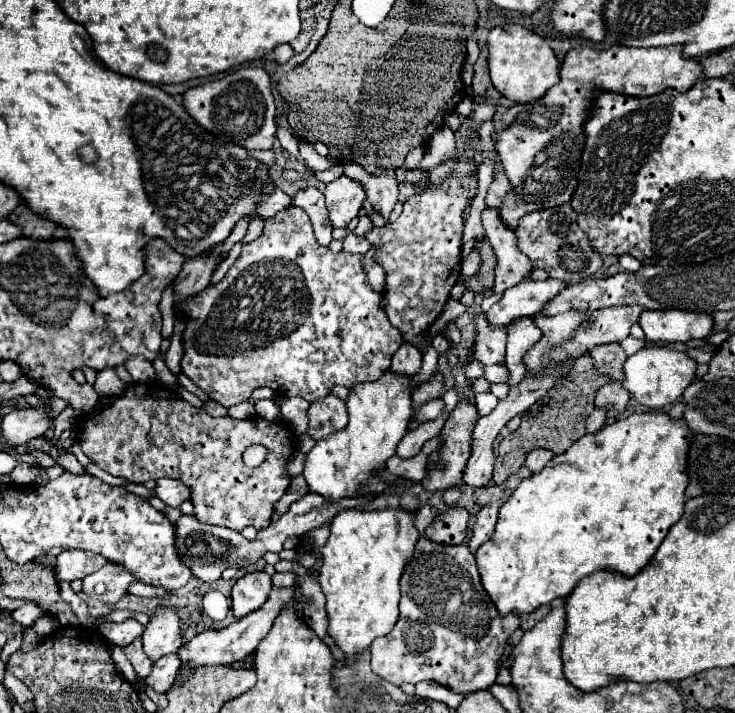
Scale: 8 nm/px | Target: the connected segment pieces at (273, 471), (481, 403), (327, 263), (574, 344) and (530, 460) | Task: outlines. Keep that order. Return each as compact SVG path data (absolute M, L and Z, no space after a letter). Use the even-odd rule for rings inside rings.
M134 384L134 386L128 386L124 390L122 396L116 396L112 398L112 404L106 406L106 408L96 408L88 414L82 414L78 418L78 428L82 432L82 440L80 440L80 446L82 446L82 452L94 460L96 466L100 466L102 470L114 474L114 476L122 476L130 482L140 482L144 484L146 480L158 480L164 477L176 478L184 484L188 484L188 487L192 490L190 500L194 504L194 514L196 518L200 518L200 522L206 522L206 524L216 524L216 526L226 526L226 528L232 528L232 530L244 530L246 526L254 526L256 530L262 530L262 528L268 528L270 522L272 522L272 514L274 514L274 502L284 494L284 490L288 488L290 484L290 478L284 476L284 466L288 462L288 458L292 458L294 454L294 444L292 444L292 432L286 424L268 424L266 420L260 420L260 418L250 418L250 420L234 420L230 416L224 416L224 418L212 418L208 414L204 414L204 410L198 410L198 408L192 408L186 400L182 398L162 398L162 396L156 396L156 392L148 392L148 388L144 390L144 384ZM252 444L262 444L268 448L268 458L258 466L258 468L246 468L244 462L242 462L242 452L252 446Z
M484 392L484 394L476 394L476 408L480 416L490 414L498 404L498 398L492 392Z
M288 208L282 210L280 214L268 218L268 222L264 222L264 232L260 238L256 238L254 242L248 242L242 250L242 254L238 256L238 260L234 262L234 266L226 272L226 276L218 282L218 284L210 284L208 288L204 288L200 294L194 294L190 300L182 300L176 306L176 316L184 318L184 332L182 332L182 344L184 344L184 356L180 360L182 372L198 386L202 388L212 400L216 400L222 406L234 406L240 404L244 400L250 398L254 388L260 386L268 386L272 388L278 396L300 396L308 402L316 402L320 398L324 398L326 394L330 394L330 390L334 386L346 386L352 388L356 382L368 382L368 380L378 380L384 370L390 368L390 360L394 356L394 352L400 348L402 344L402 334L400 330L396 330L386 314L380 310L380 296L370 288L368 280L366 280L366 272L364 272L364 264L362 264L362 254L350 254L346 250L334 254L328 246L320 246L314 230L312 230L312 222L308 218L308 214L302 208Z
M612 306L604 310L596 310L578 330L572 342L564 344L562 350L554 354L558 362L568 356L582 356L598 344L620 342L630 334L632 324L638 322L644 310L640 306Z
M538 448L538 450L532 450L532 452L528 454L528 458L526 458L524 466L526 466L532 474L536 474L536 472L540 472L540 470L544 468L544 464L546 464L550 458L554 458L554 454L552 454L550 450Z

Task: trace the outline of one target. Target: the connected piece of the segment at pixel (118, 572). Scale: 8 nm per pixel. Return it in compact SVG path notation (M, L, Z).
M108 562L100 570L84 578L82 592L94 600L116 606L128 594L128 588L132 582L136 582L134 574L128 574L124 566L116 566Z

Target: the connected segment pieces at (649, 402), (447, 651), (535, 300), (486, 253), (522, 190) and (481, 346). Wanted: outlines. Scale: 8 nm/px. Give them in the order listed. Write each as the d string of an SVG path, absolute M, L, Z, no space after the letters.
M646 346L636 354L628 356L624 362L624 380L620 382L630 396L646 408L666 408L672 406L696 374L696 362L684 352L674 352L664 346Z
M420 538L420 542L416 544L416 550L414 550L414 558L408 562L402 578L400 578L400 586L402 586L402 600L400 600L400 622L394 626L394 630L382 638L376 638L376 642L372 642L370 646L370 652L372 652L372 670L382 676L384 680L392 682L392 684L418 684L422 680L434 680L438 684L444 684L444 686L450 686L454 692L476 692L476 690L488 690L492 686L492 682L496 680L498 676L498 666L500 666L500 656L506 648L506 640L512 636L512 632L516 632L520 628L520 614L512 612L512 614L506 614L502 616L496 606L492 604L492 600L488 598L488 592L484 592L484 586L480 582L480 574L478 574L478 568L476 568L476 560L474 560L474 554L468 550L466 544L460 544L460 546L438 546L434 542L430 542L428 538Z
M526 278L526 282L508 288L504 296L486 312L486 318L492 326L508 326L518 316L534 316L566 286L568 282L560 282L558 278L546 278L544 282Z
M482 238L482 240L476 240L476 248L480 252L480 270L470 276L470 278L462 278L464 286L468 290L474 290L474 292L482 292L482 290L490 290L492 284L494 284L494 266L496 266L496 258L494 258L494 250L492 246L488 246L488 240Z
M580 44L578 48L572 48L560 66L560 82L552 90L548 90L544 98L530 102L528 108L516 116L512 126L498 132L496 150L500 152L500 158L504 162L506 176L510 178L512 194L514 194L514 198L508 196L500 206L502 220L510 228L516 228L518 220L532 210L552 208L552 206L570 202L570 196L576 190L576 174L580 170L580 156L584 148L582 124L586 120L586 112L590 108L590 100L596 90L610 90L610 92L620 92L628 96L652 96L666 88L676 88L684 92L690 86L694 86L694 82L702 76L702 64L694 58L684 58L682 50L684 50L682 46L632 48L632 46L620 46L620 44L614 44L610 48L592 48L590 44Z
M484 314L474 316L474 328L474 358L482 364L502 364L506 348L506 328L492 330L488 322L484 322Z

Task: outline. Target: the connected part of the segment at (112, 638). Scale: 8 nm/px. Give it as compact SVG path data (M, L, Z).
M128 618L124 620L122 624L114 624L114 622L106 622L102 628L100 628L100 634L102 638L108 642L108 644L114 644L114 646L120 646L120 648L126 648L134 638L142 636L144 632L144 626L134 620L134 618Z

